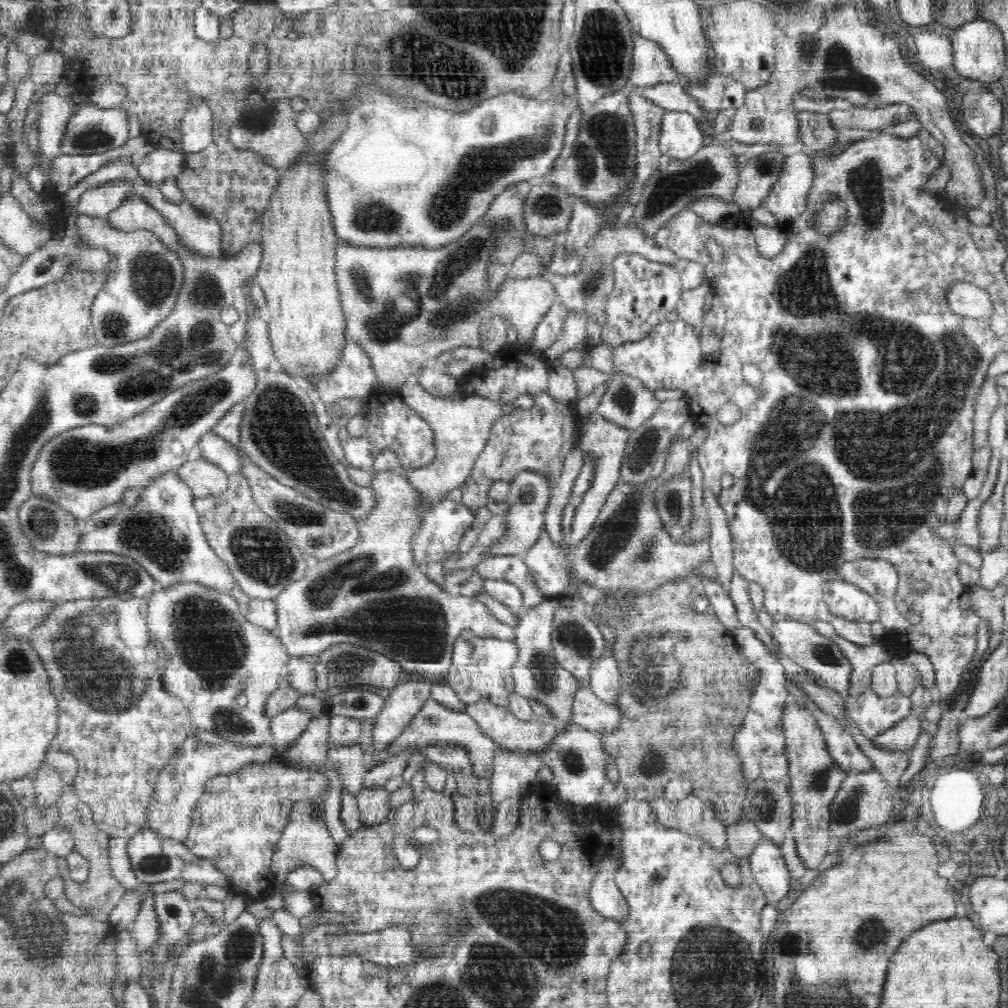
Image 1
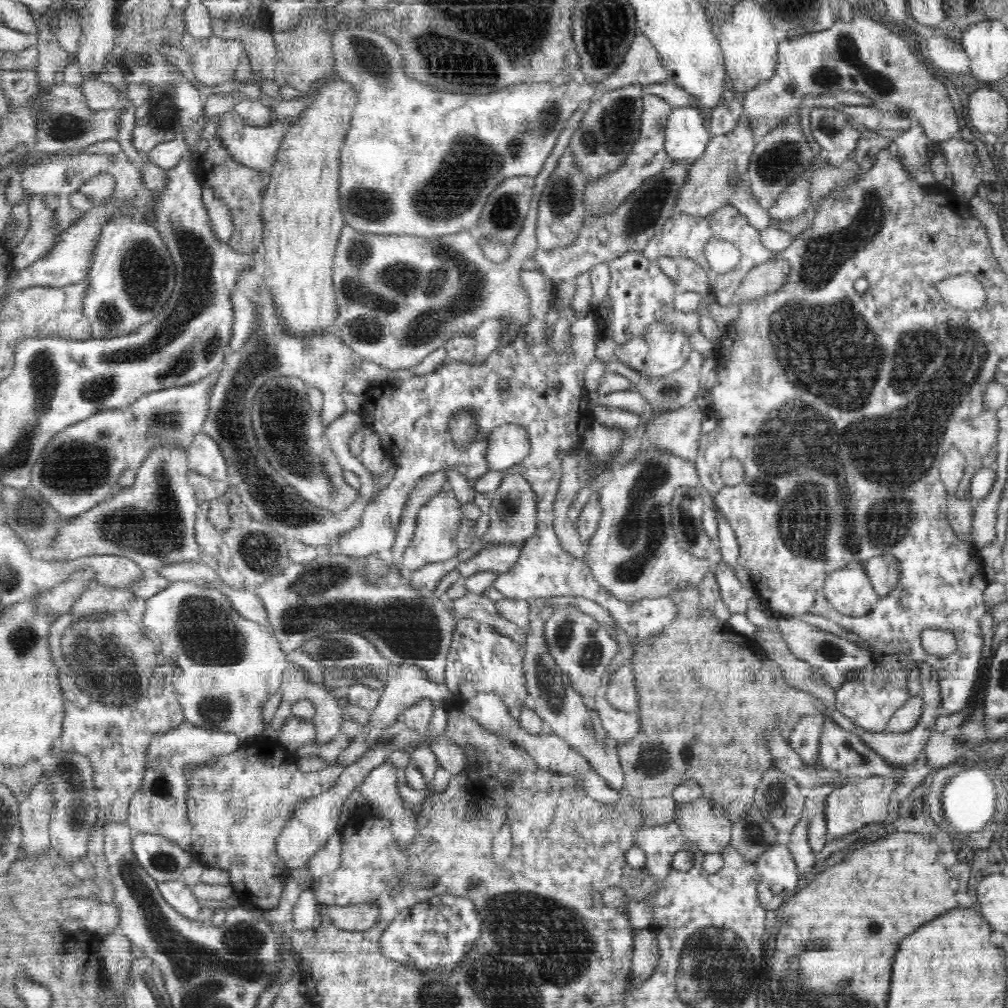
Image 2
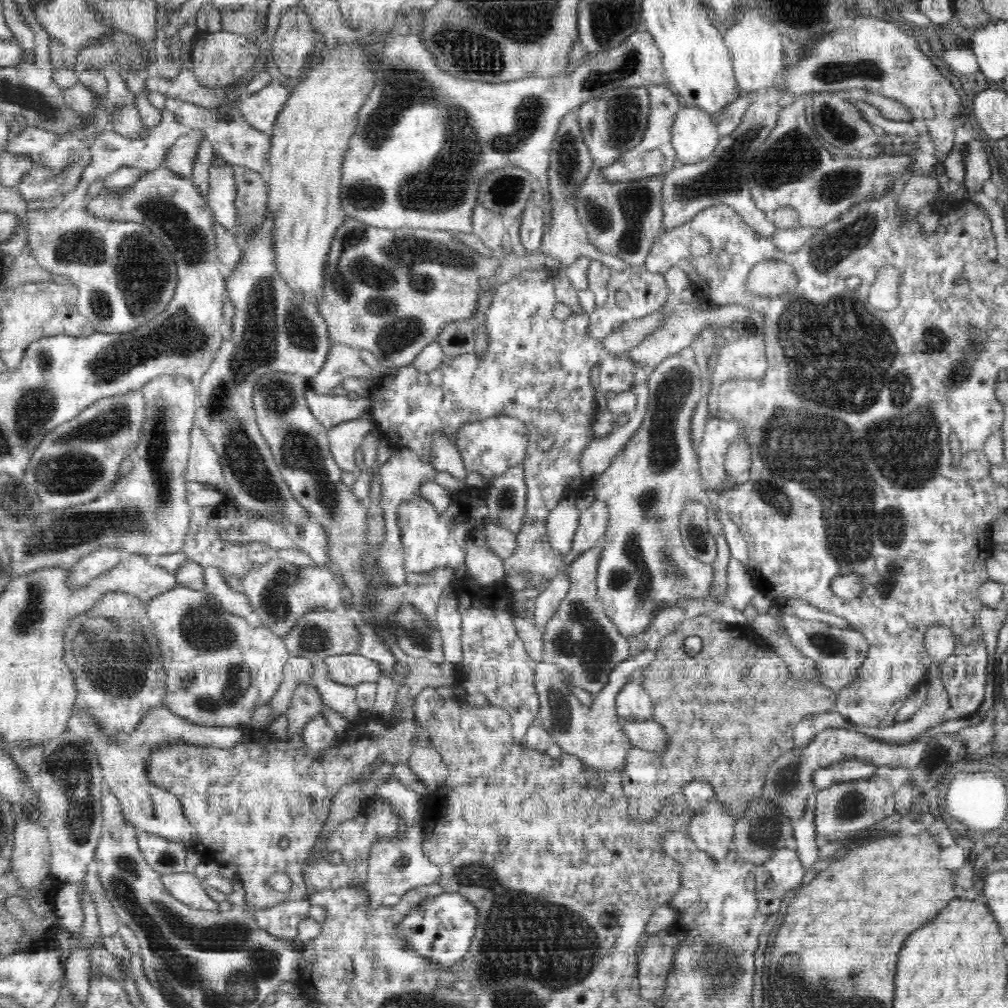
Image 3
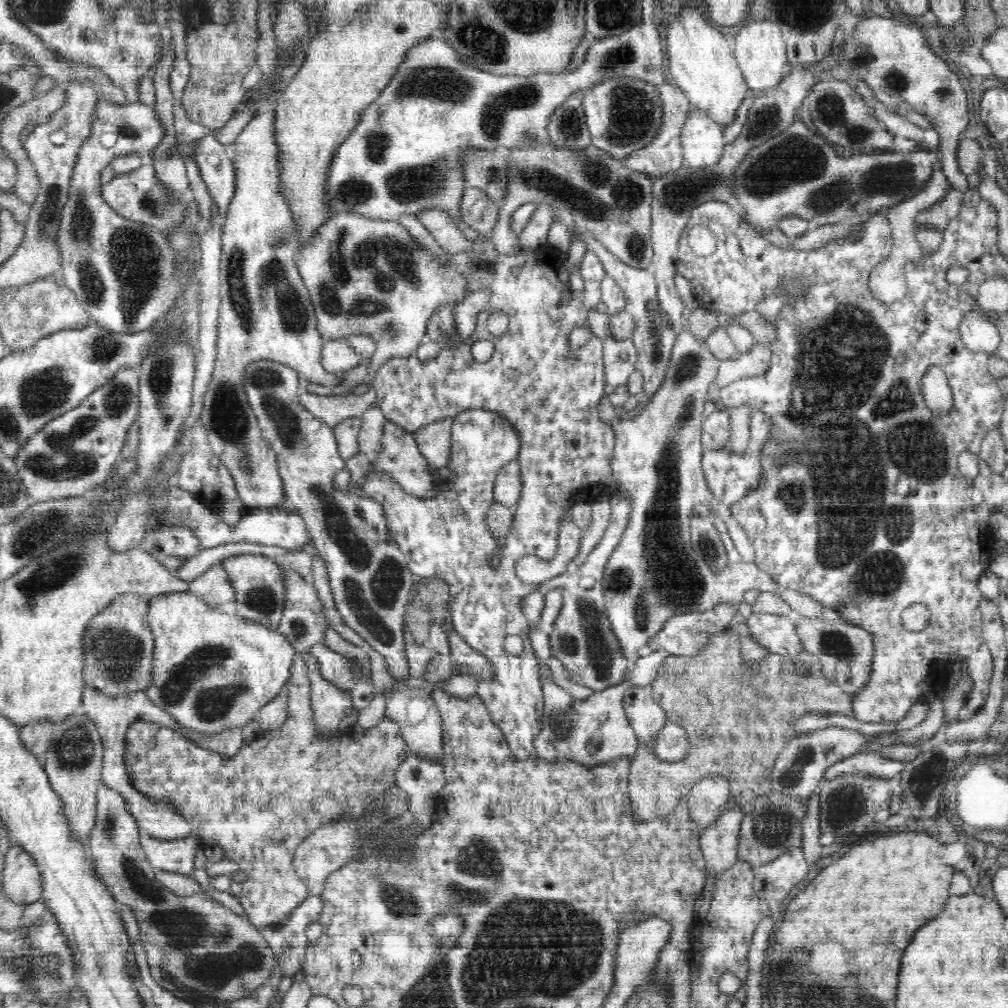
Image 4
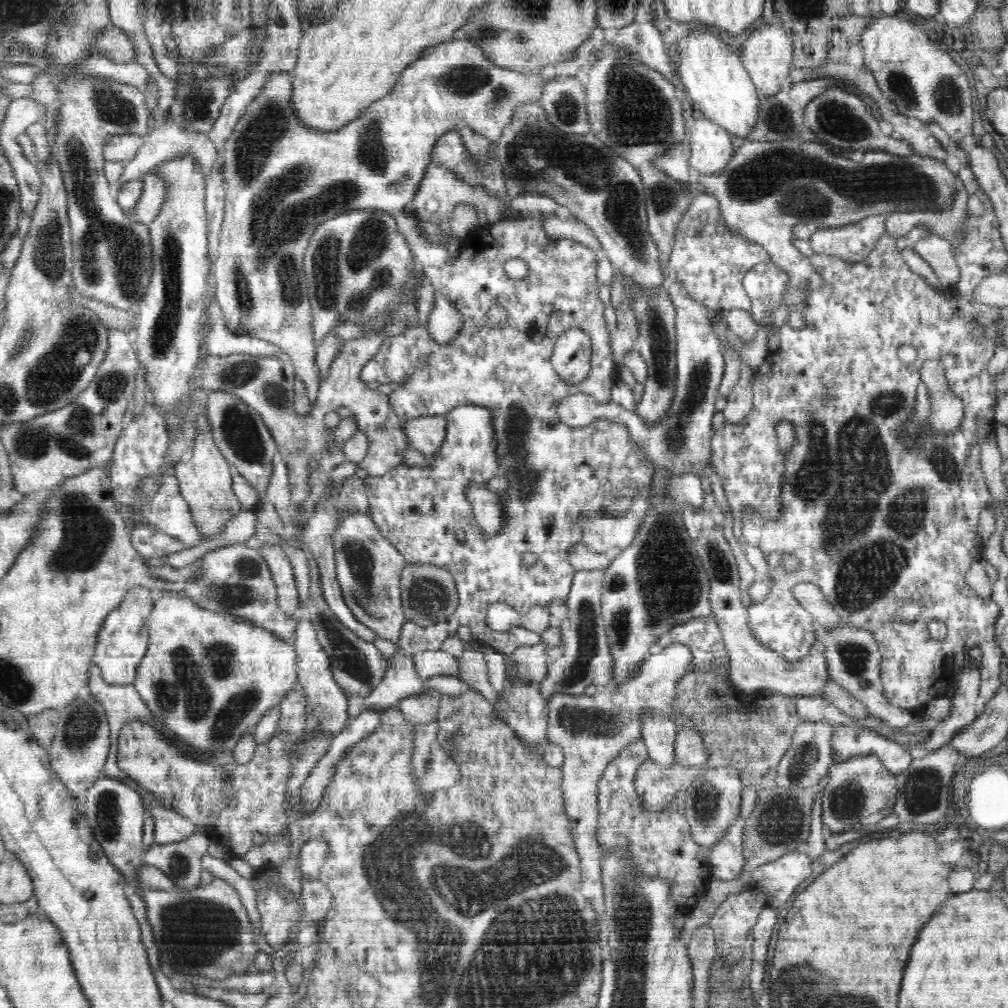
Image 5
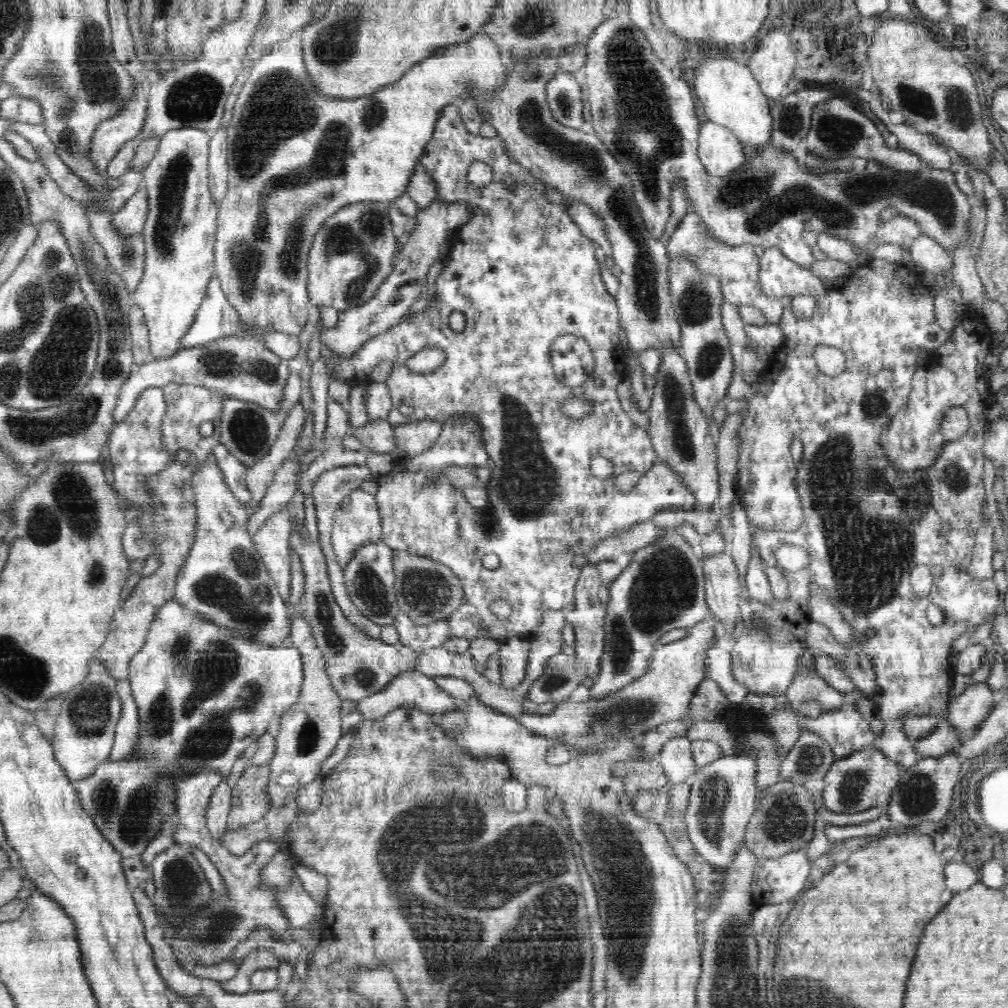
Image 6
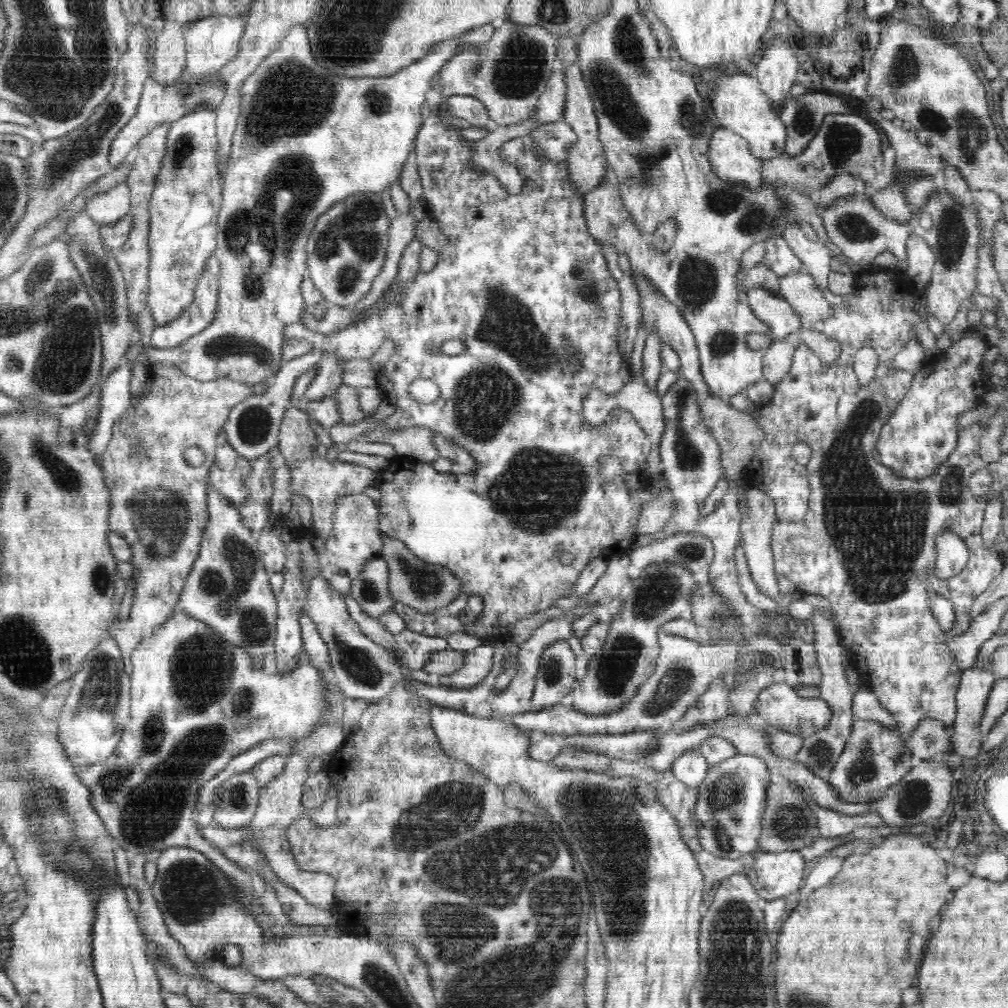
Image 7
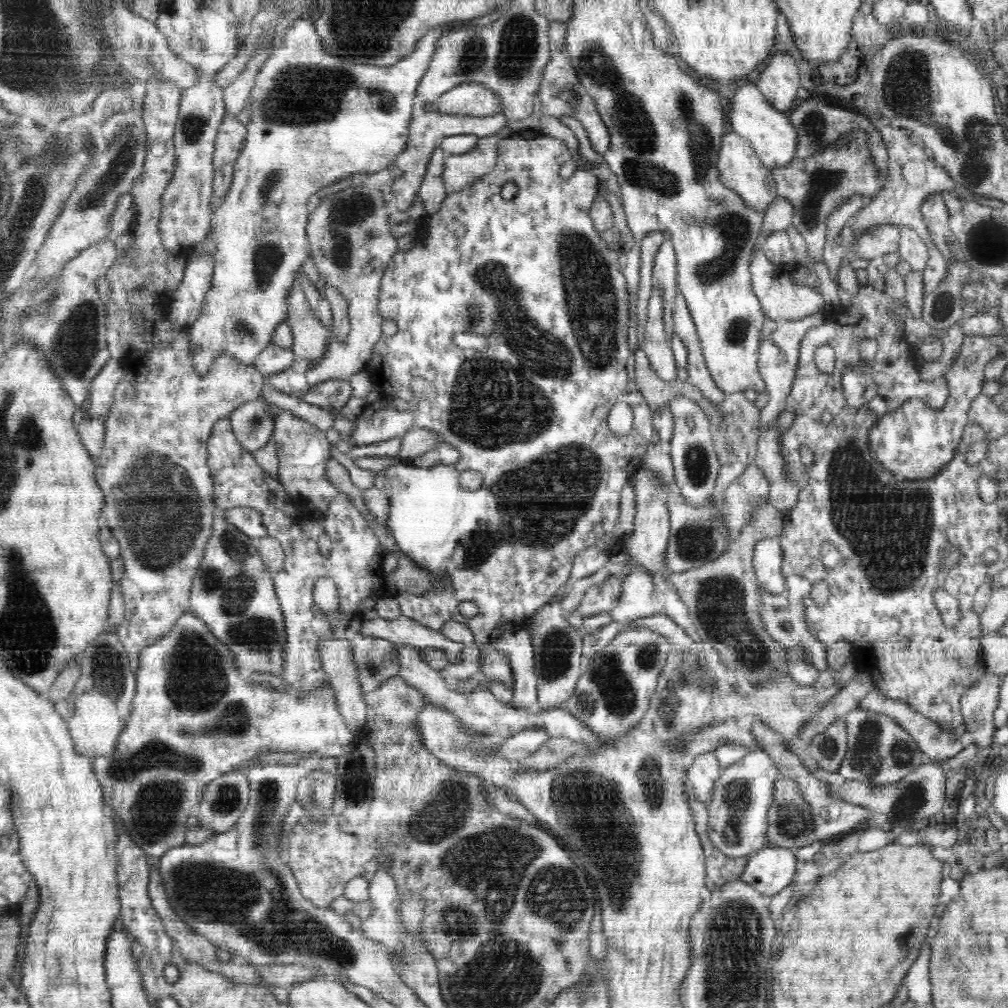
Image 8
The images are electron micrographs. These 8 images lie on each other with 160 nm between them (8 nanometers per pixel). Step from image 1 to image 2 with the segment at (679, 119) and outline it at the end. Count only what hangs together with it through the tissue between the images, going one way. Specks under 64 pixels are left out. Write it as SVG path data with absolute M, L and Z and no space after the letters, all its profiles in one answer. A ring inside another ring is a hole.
M698 105L674 107L667 120L664 143L670 163L688 163L702 156L709 140L713 137L708 129L707 118L707 112Z

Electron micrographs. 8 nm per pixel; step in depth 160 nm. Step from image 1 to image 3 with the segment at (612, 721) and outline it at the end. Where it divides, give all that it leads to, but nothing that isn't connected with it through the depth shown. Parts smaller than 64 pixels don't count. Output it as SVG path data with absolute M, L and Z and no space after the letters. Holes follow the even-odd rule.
M619 718L622 733L628 735L632 747L638 747L647 751L664 752L667 749L667 737L654 719L630 720Z

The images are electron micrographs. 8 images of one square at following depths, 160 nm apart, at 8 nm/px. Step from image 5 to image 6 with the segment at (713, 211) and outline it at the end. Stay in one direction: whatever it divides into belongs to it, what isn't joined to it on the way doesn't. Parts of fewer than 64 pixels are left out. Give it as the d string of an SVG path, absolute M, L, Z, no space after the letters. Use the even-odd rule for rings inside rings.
M689 209L685 214L685 217L681 220L680 224L676 226L676 230L674 230L669 236L669 240L665 243L667 245L667 257L669 260L691 258L701 274L715 276L718 279L723 294L723 302L730 302L730 304L734 304L738 307L744 305L760 309L764 313L768 325L778 324L784 335L784 342L779 346L779 349L767 358L767 367L762 370L763 379L759 381L759 391L750 399L749 405L747 406L746 418L742 420L742 425L738 430L738 440L740 441L740 446L738 446L738 496L741 500L742 507L746 509L746 515L748 515L747 518L750 525L756 527L751 531L753 544L757 546L758 553L761 555L766 565L771 567L777 566L775 550L783 544L792 544L802 547L806 550L808 555L810 555L810 562L808 562L806 568L798 570L794 574L787 574L788 597L784 600L774 598L772 603L767 603L767 608L769 609L758 611L755 616L761 620L761 623L756 625L756 623L750 621L751 615L744 616L745 622L747 623L737 635L733 650L730 652L732 655L733 675L736 677L736 680L740 681L750 692L742 705L744 705L744 708L748 709L748 711L766 717L771 715L776 709L783 709L784 707L790 707L792 705L785 697L785 690L790 686L792 678L796 675L798 660L800 660L802 652L807 649L805 638L807 624L810 621L808 608L810 586L820 586L834 603L839 613L844 617L844 620L852 627L853 640L864 640L861 642L860 647L866 651L867 656L871 657L870 661L872 661L872 665L874 665L876 682L880 688L877 692L877 716L884 721L884 732L875 735L874 732L870 731L869 722L863 716L860 716L860 713L855 710L852 704L846 702L842 704L838 710L823 712L816 719L810 719L810 717L804 719L802 716L799 716L798 723L800 723L800 730L808 729L808 731L812 731L818 734L818 736L821 736L821 738L830 745L836 761L850 756L850 754L854 754L855 751L860 750L860 748L864 746L871 745L876 750L883 752L900 768L909 769L911 766L914 766L921 757L919 754L915 753L914 742L908 739L902 732L902 725L904 724L903 718L906 715L938 715L942 722L945 720L947 706L951 699L951 682L956 673L955 665L951 658L952 642L963 633L976 630L978 626L982 626L982 624L992 616L992 612L994 612L1000 603L998 588L996 587L994 578L980 580L979 578L972 578L968 573L964 572L964 569L970 566L972 560L976 531L982 521L981 510L983 508L982 503L985 499L983 484L985 455L983 454L983 447L985 444L985 426L989 421L985 417L984 412L986 412L987 407L992 402L993 393L989 390L988 377L984 370L986 369L986 356L990 354L990 350L994 344L994 335L984 324L980 324L980 322L974 324L974 320L972 320L972 324L968 321L960 321L951 332L945 331L936 322L936 315L934 315L934 295L932 295L932 289L923 282L920 273L916 272L916 270L906 268L900 263L887 262L883 260L883 258L872 257L866 264L852 270L852 276L849 280L850 284L842 288L841 291L830 292L826 294L824 298L820 298L813 310L812 317L806 319L798 318L792 313L792 305L789 298L784 301L778 298L768 298L768 296L760 290L760 283L758 282L758 271L760 268L759 249L750 244L745 244L744 246L727 246L718 241L718 239L706 229L706 225L704 225L702 219L698 218L696 213L692 212L692 209ZM948 340L952 340L955 343L954 352L945 357L935 357L938 348L940 348L942 344L946 344ZM816 346L833 346L834 348L839 348L845 354L846 364L842 374L833 377L824 374L818 369L816 359L814 359L813 355ZM908 347L927 350L935 359L935 363L930 367L928 365L918 367L916 365L920 359L918 353L914 351L906 353L904 350ZM882 370L891 370L893 374L890 386L885 389L880 388L876 382L876 376L878 376L878 372L882 372ZM955 406L964 407L964 410L968 411L969 427L961 437L950 441L948 445L946 445L946 440L944 440L941 433L941 422L946 411ZM794 437L800 438L804 445L804 455L799 464L794 462L791 456L790 448ZM872 524L876 524L876 530L868 530L868 526L872 526ZM944 524L949 526L949 531L945 535L942 535L940 533L940 526L944 526ZM834 544L838 544L838 546L834 546ZM918 564L925 564L930 568L930 572L932 573L933 590L928 597L918 597L912 593L910 572L912 572L912 568ZM931 603L936 603L941 607L943 615L945 616L941 625L932 625L926 618L926 609ZM868 628L873 630L874 635L867 640L866 630L868 630Z

